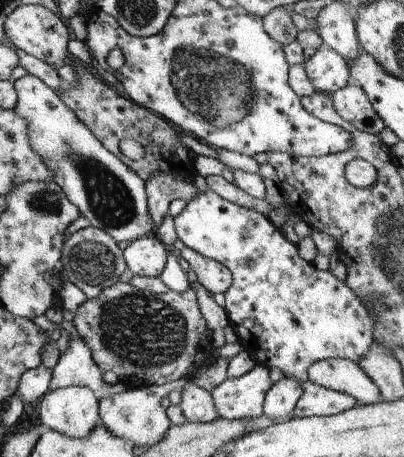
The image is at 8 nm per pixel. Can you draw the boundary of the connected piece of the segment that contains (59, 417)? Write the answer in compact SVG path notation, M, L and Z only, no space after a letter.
M79 385L51 389L43 394L38 417L42 428L81 438L101 425L98 399L90 388Z

